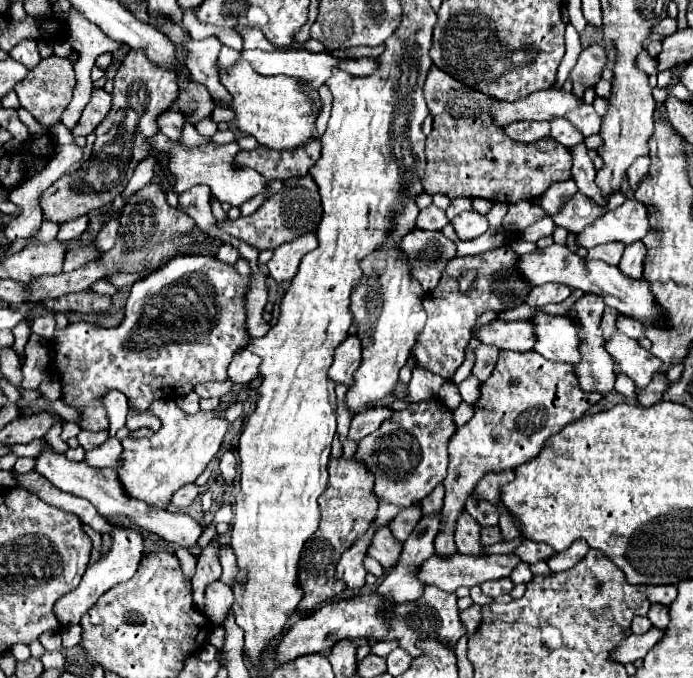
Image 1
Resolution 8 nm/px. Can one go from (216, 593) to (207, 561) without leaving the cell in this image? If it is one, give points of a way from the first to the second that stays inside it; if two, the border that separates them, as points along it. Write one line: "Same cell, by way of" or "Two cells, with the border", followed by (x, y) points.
Two cells, with the border (203, 611), (204, 595), (207, 586), (219, 580)

